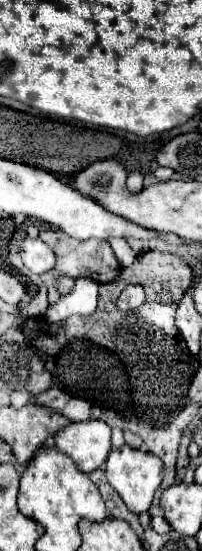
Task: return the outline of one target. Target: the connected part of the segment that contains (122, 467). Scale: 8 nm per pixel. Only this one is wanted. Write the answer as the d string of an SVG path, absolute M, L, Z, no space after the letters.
M124 444L122 448L110 450L106 466L104 466L104 472L106 472L106 478L108 478L110 486L120 494L124 504L134 514L148 512L148 508L152 504L152 498L154 498L154 492L162 484L162 462L160 462L160 458Z

